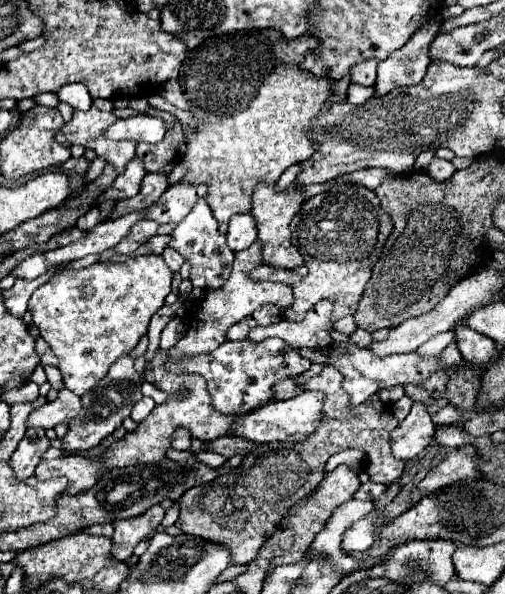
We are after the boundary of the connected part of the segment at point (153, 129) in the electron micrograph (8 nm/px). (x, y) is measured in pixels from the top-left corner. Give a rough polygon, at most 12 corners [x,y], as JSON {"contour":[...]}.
{"contour":[[160,117],[118,119],[110,139],[157,143],[166,133]]}

